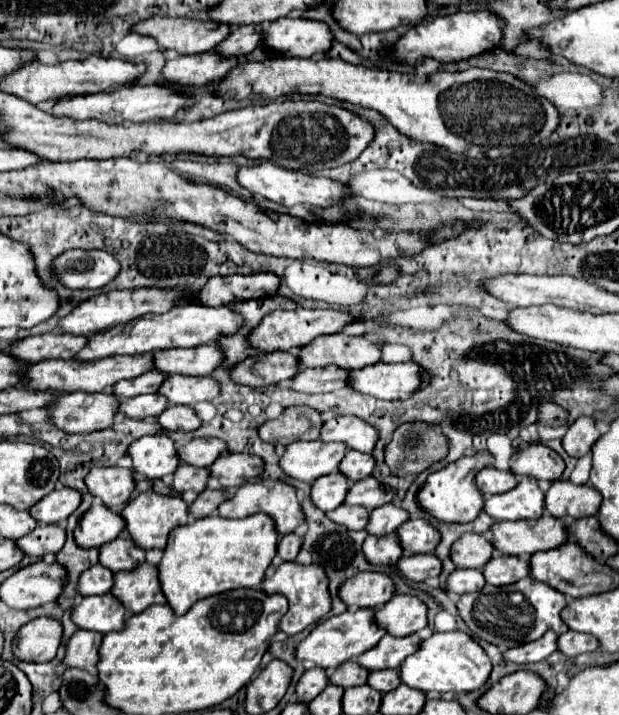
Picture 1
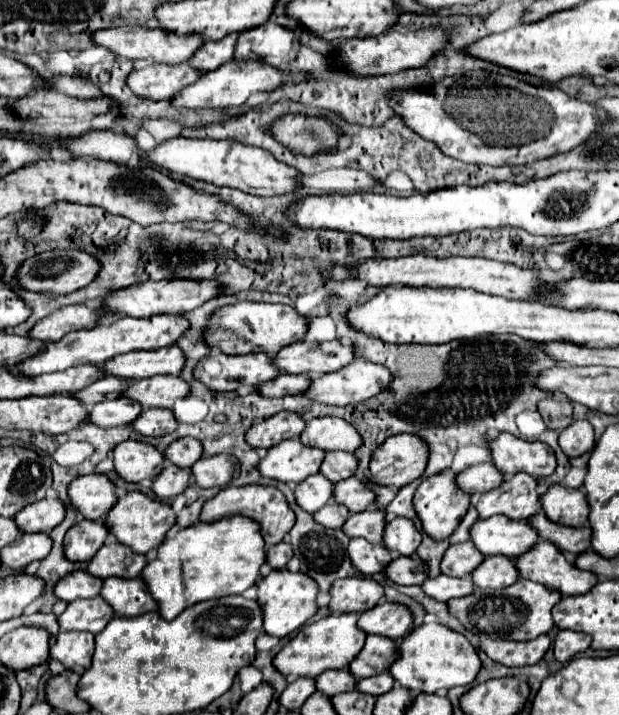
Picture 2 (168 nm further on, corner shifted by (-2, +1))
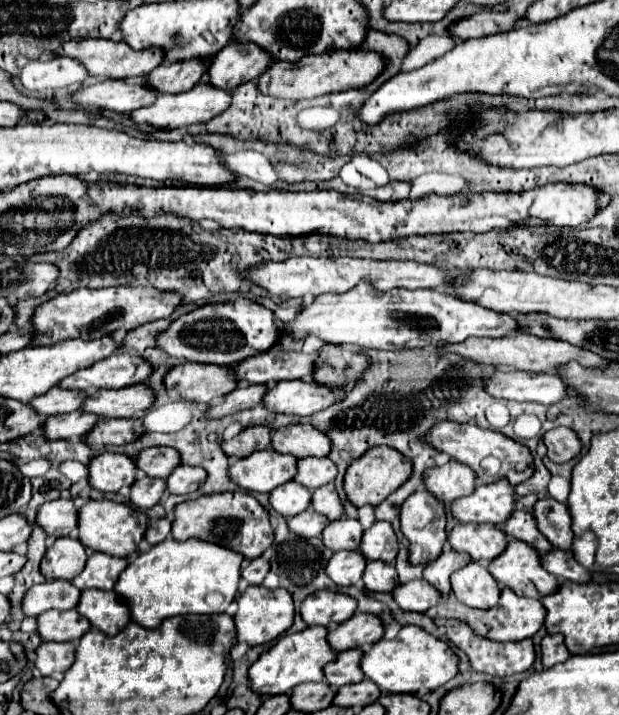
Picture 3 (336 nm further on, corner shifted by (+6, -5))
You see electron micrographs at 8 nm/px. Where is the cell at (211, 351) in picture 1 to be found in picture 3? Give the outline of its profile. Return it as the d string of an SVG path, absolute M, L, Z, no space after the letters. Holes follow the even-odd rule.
M114 353L88 369L80 369L62 379L58 387L64 389L120 389L146 381L154 371L154 365L134 353Z

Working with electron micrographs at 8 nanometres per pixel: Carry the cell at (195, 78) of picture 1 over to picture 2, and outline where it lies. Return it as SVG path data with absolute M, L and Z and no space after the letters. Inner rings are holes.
M156 63L142 67L138 71L134 69L128 75L126 85L138 97L160 101L160 99L170 99L174 93L194 83L198 77L202 77L202 73L192 69L188 63L178 63L178 65Z

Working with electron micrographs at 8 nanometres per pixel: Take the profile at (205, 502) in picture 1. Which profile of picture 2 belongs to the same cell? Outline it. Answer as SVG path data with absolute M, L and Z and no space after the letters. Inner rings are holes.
M198 499L198 501L194 501L192 505L186 505L186 507L178 513L176 525L178 525L180 529L184 529L184 527L190 527L192 523L196 523L196 521L198 521L198 515L200 515L200 509L202 509L202 505L204 505L204 499Z

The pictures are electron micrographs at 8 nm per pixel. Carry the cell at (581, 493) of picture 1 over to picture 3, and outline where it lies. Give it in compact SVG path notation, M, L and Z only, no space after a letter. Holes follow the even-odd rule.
M538 499L534 505L534 519L538 523L540 533L556 547L570 549L574 533L572 533L572 517L568 513L568 505L556 499Z

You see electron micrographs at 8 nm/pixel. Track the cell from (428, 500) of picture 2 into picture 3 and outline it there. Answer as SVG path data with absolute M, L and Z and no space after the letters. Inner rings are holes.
M428 491L412 493L400 511L402 533L410 541L410 561L434 561L446 543L446 509Z

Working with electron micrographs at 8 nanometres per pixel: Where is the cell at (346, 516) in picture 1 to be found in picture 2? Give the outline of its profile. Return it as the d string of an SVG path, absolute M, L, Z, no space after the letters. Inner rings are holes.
M332 501L332 503L326 503L320 511L314 513L314 521L324 525L324 527L330 527L330 529L340 529L348 515L350 513L348 513L346 507L342 507L342 505Z

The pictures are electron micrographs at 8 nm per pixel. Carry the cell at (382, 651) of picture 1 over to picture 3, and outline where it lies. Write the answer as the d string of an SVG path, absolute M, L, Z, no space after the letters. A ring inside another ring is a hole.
M362 649L342 651L338 655L338 661L334 661L332 665L326 665L326 681L334 691L342 685L360 683L364 679L364 673L360 669L362 655L364 655Z

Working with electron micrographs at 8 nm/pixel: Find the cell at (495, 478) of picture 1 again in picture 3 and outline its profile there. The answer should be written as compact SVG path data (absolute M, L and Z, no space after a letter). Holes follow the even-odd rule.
M452 461L448 465L426 471L426 487L442 503L452 503L458 497L474 493L476 473L470 467Z

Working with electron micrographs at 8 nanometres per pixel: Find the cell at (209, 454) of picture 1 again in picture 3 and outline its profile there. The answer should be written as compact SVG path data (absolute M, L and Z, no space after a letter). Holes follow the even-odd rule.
M170 447L144 449L136 459L138 469L142 469L150 477L160 477L160 479L168 479L174 467L178 467L180 463L182 463L180 453Z

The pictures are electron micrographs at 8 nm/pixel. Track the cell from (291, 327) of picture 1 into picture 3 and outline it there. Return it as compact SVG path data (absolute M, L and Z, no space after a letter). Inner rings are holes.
M236 299L228 303L210 303L198 307L194 313L188 313L174 323L168 331L158 337L158 345L176 359L188 359L196 363L214 363L214 365L234 365L252 355L264 353L278 343L284 323L274 317L274 313L250 299Z

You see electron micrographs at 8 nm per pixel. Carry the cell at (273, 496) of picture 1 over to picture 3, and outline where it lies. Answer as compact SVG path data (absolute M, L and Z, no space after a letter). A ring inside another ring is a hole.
M244 491L204 495L194 501L176 505L176 519L174 519L172 535L178 541L198 537L202 541L210 541L210 543L234 549L248 559L260 557L274 543L274 531L270 525L268 511L250 493L244 493Z

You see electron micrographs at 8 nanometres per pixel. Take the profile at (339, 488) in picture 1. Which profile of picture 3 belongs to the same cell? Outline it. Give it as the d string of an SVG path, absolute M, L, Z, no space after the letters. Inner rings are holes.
M288 481L270 493L270 505L284 517L294 517L310 507L312 491L296 481Z

